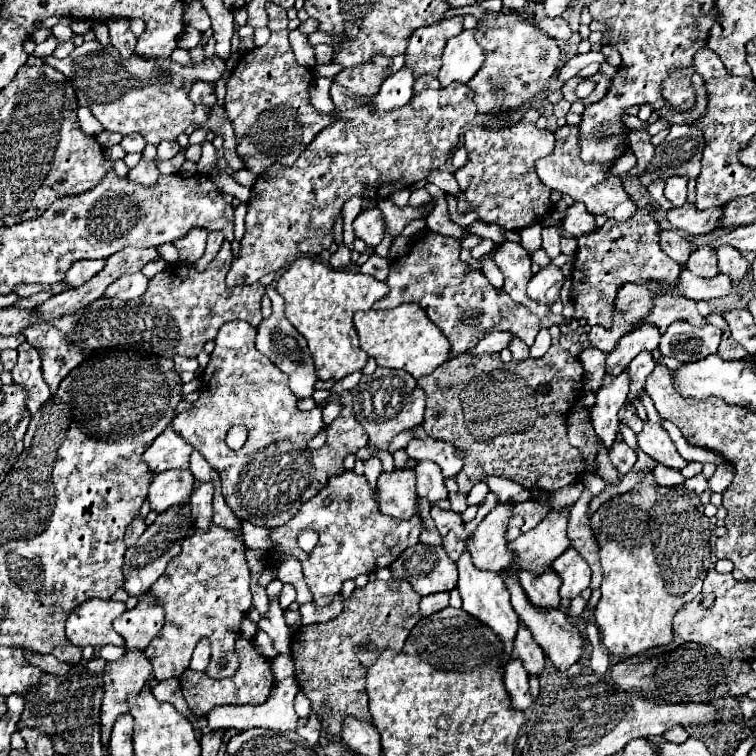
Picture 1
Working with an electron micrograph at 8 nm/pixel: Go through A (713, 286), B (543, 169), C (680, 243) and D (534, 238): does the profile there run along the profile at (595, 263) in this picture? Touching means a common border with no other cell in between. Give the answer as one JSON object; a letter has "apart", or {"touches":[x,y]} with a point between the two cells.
{"A":{"touches":[678,277]},"B":{"touches":[626,220]},"C":{"touches":[664,251]},"D":"apart"}

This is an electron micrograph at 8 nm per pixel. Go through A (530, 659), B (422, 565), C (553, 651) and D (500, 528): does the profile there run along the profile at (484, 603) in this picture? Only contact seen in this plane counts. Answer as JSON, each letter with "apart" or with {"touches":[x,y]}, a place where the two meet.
{"A":{"touches":[514,640]},"B":{"touches":[457,574]},"C":{"touches":[509,597]},"D":{"touches":[474,564]}}

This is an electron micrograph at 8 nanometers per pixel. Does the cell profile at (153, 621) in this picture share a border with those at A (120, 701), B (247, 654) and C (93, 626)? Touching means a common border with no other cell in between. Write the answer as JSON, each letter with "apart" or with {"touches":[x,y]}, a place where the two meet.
{"A":{"touches":[135,649]},"B":"apart","C":{"touches":[116,630]}}

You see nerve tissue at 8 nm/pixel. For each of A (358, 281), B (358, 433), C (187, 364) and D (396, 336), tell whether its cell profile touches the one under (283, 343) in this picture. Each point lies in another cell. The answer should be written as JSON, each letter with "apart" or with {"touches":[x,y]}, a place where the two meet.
{"A":{"touches":[298,331]},"B":{"touches":[274,365]},"C":"apart","D":"apart"}

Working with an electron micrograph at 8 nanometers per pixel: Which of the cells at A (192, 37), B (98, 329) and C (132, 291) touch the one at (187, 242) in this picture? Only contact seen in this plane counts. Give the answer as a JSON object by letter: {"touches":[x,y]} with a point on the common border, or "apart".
{"A":"apart","B":{"touches":[186,262]},"C":"apart"}

